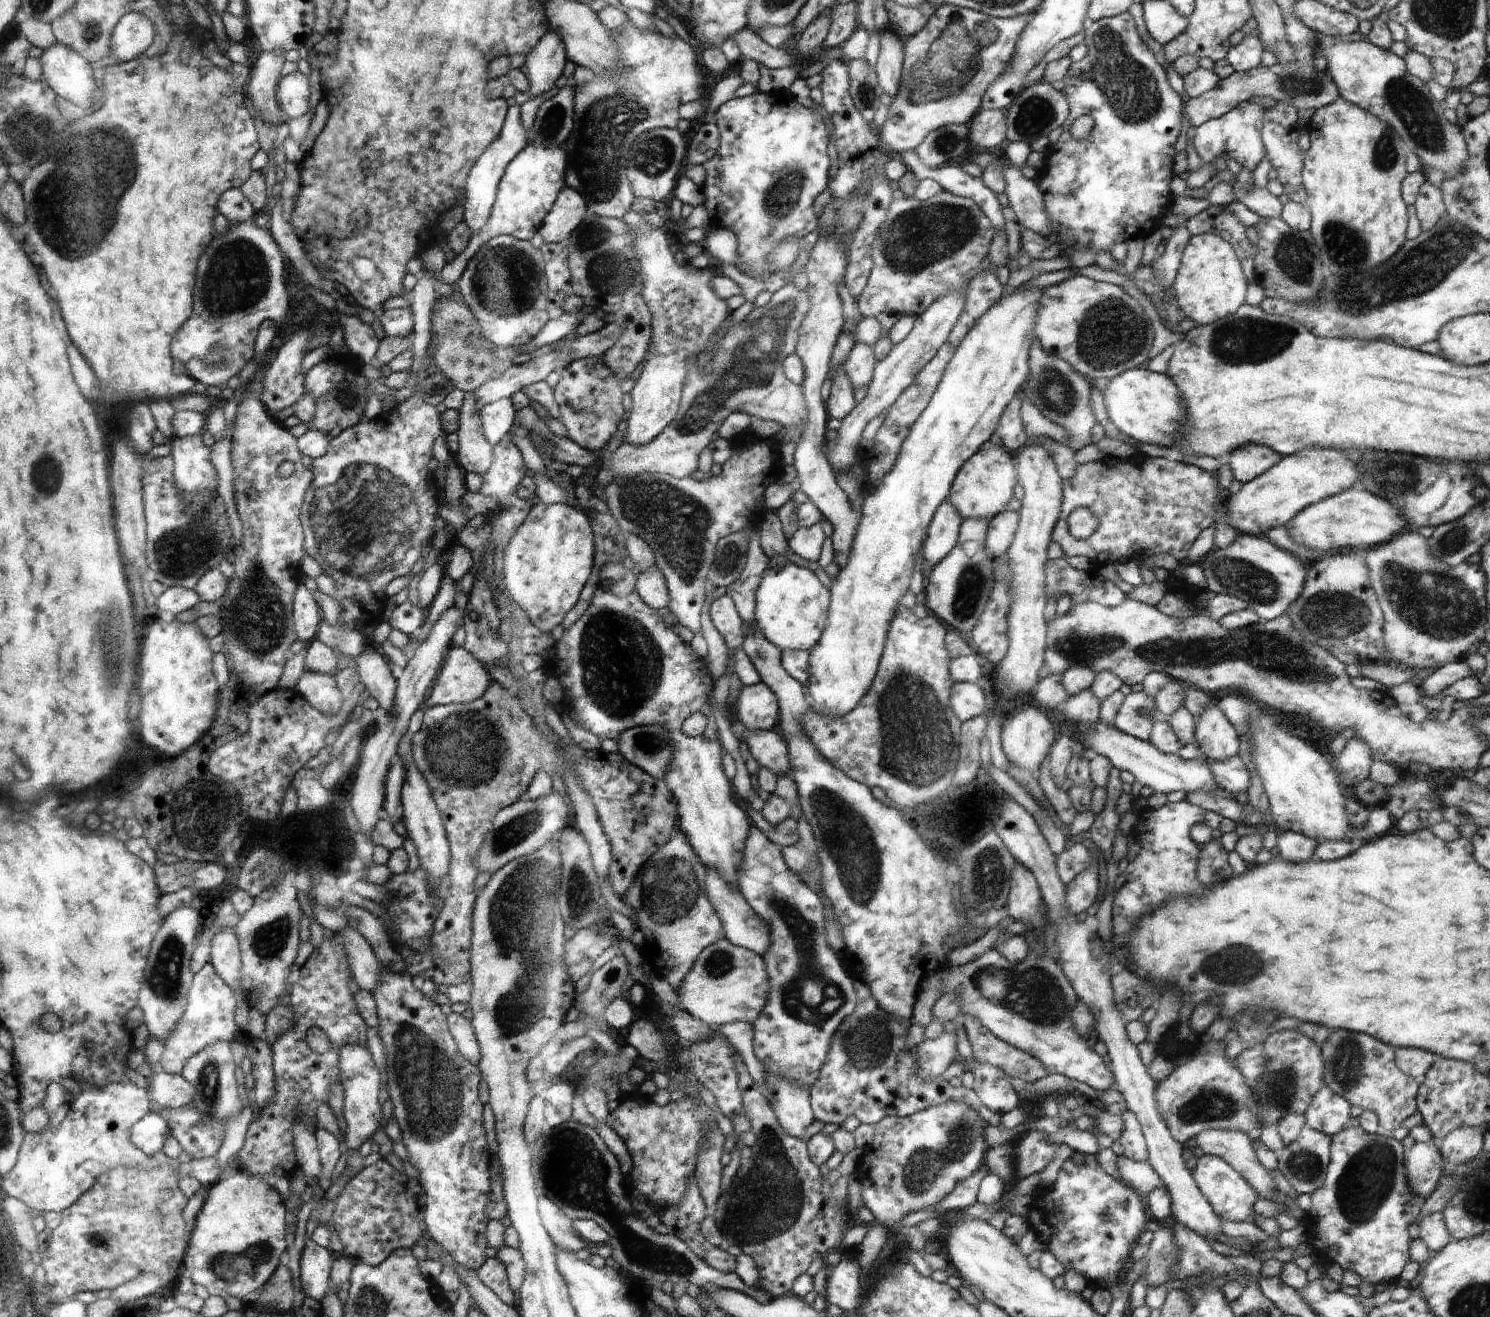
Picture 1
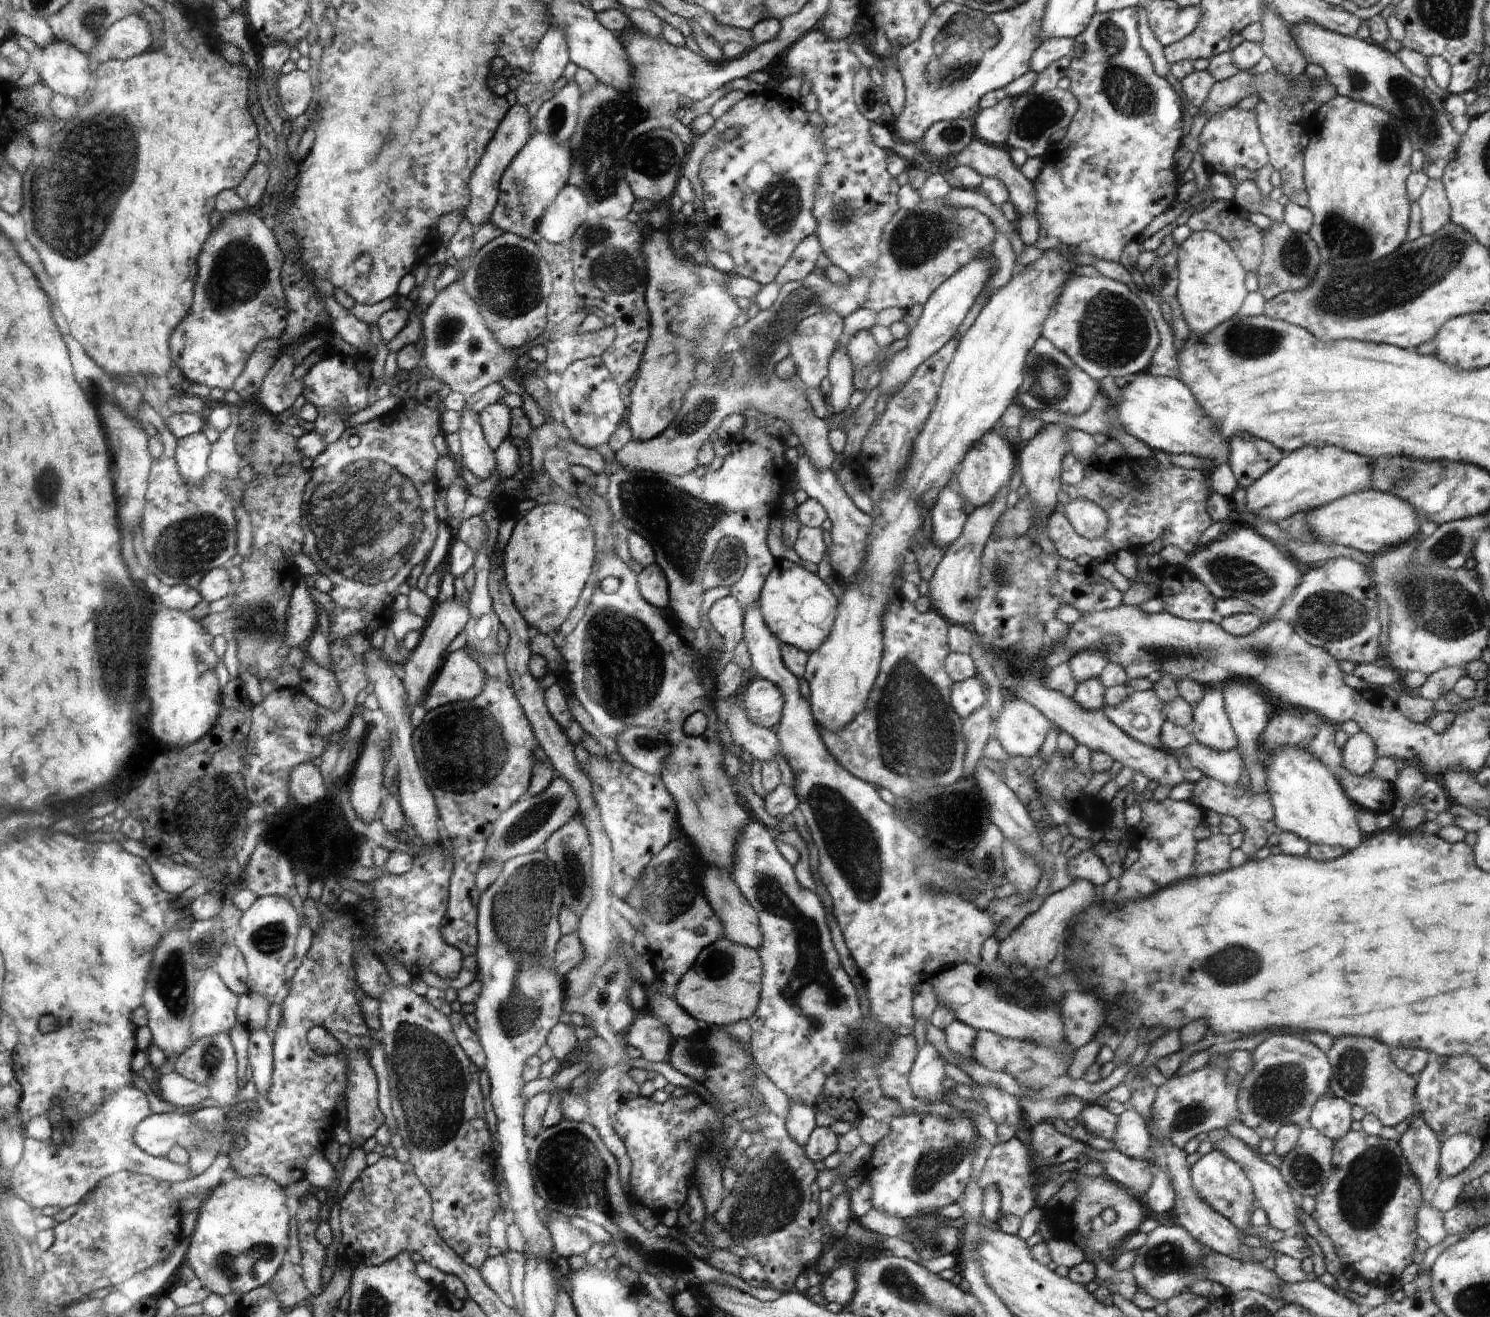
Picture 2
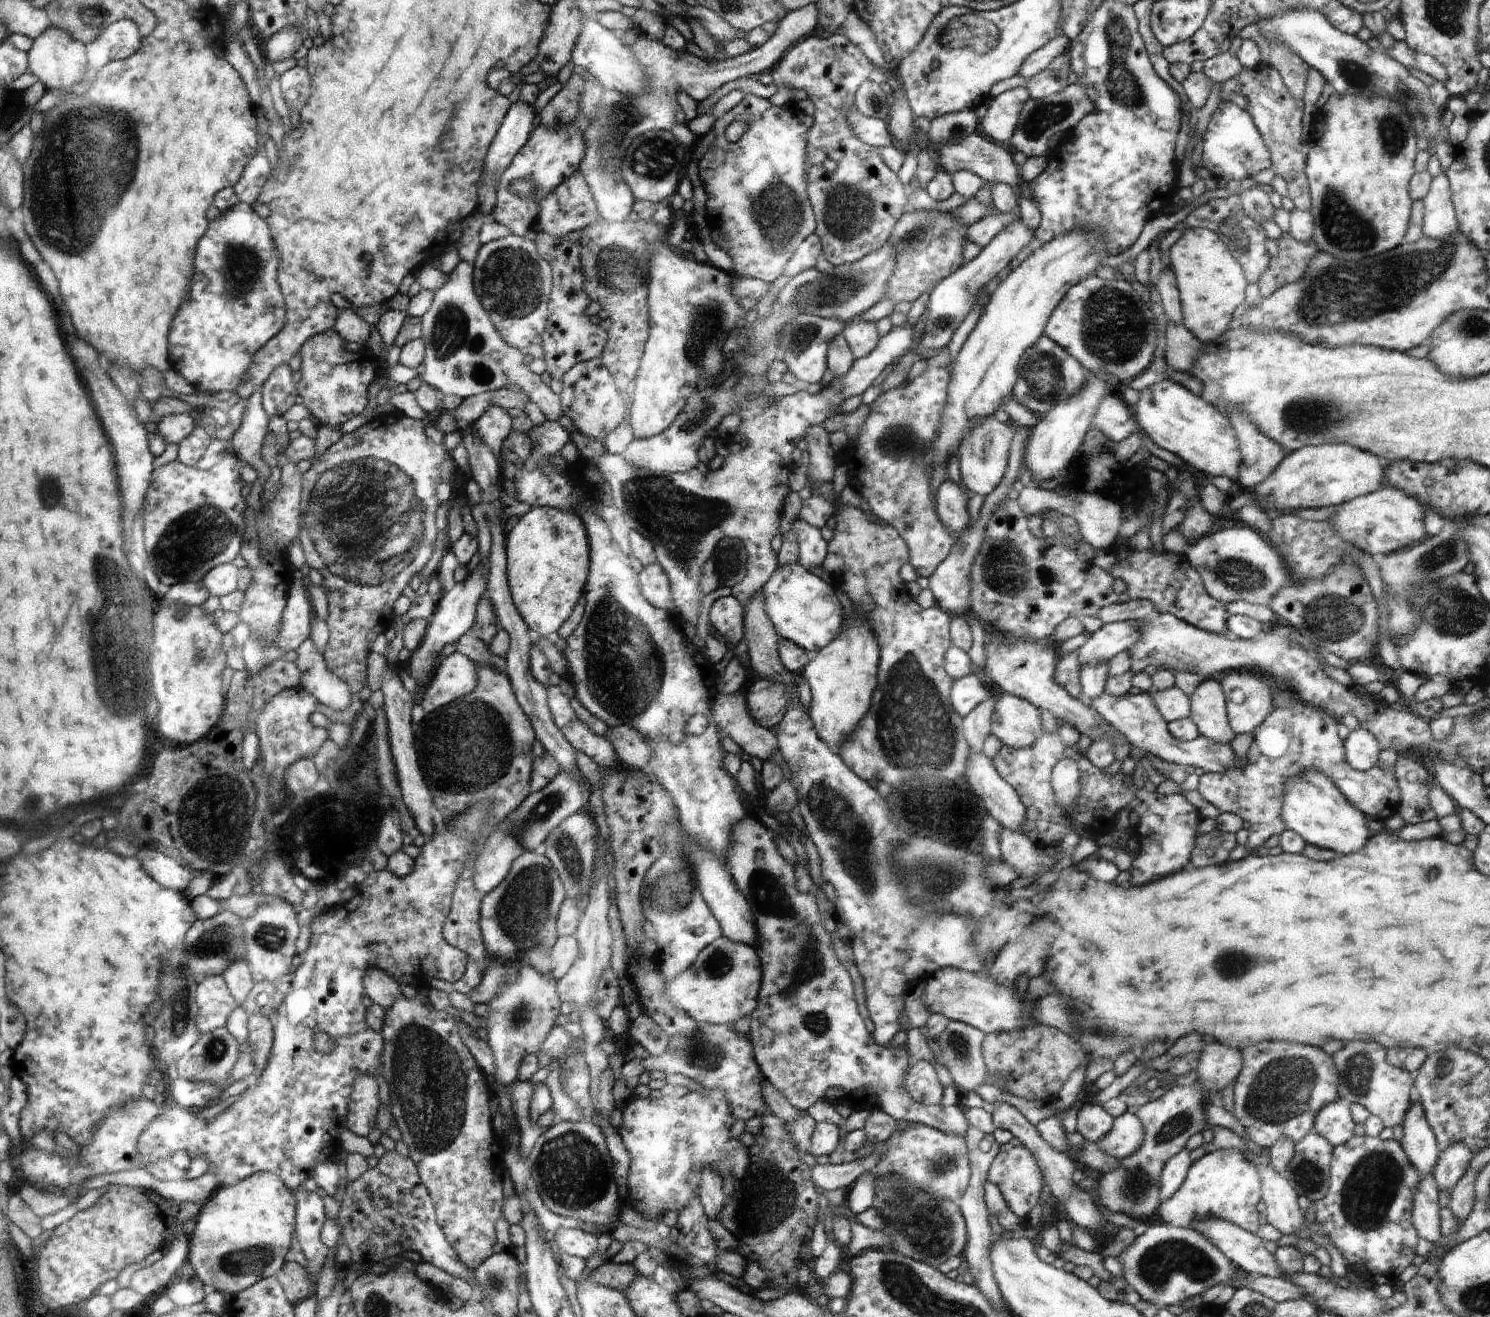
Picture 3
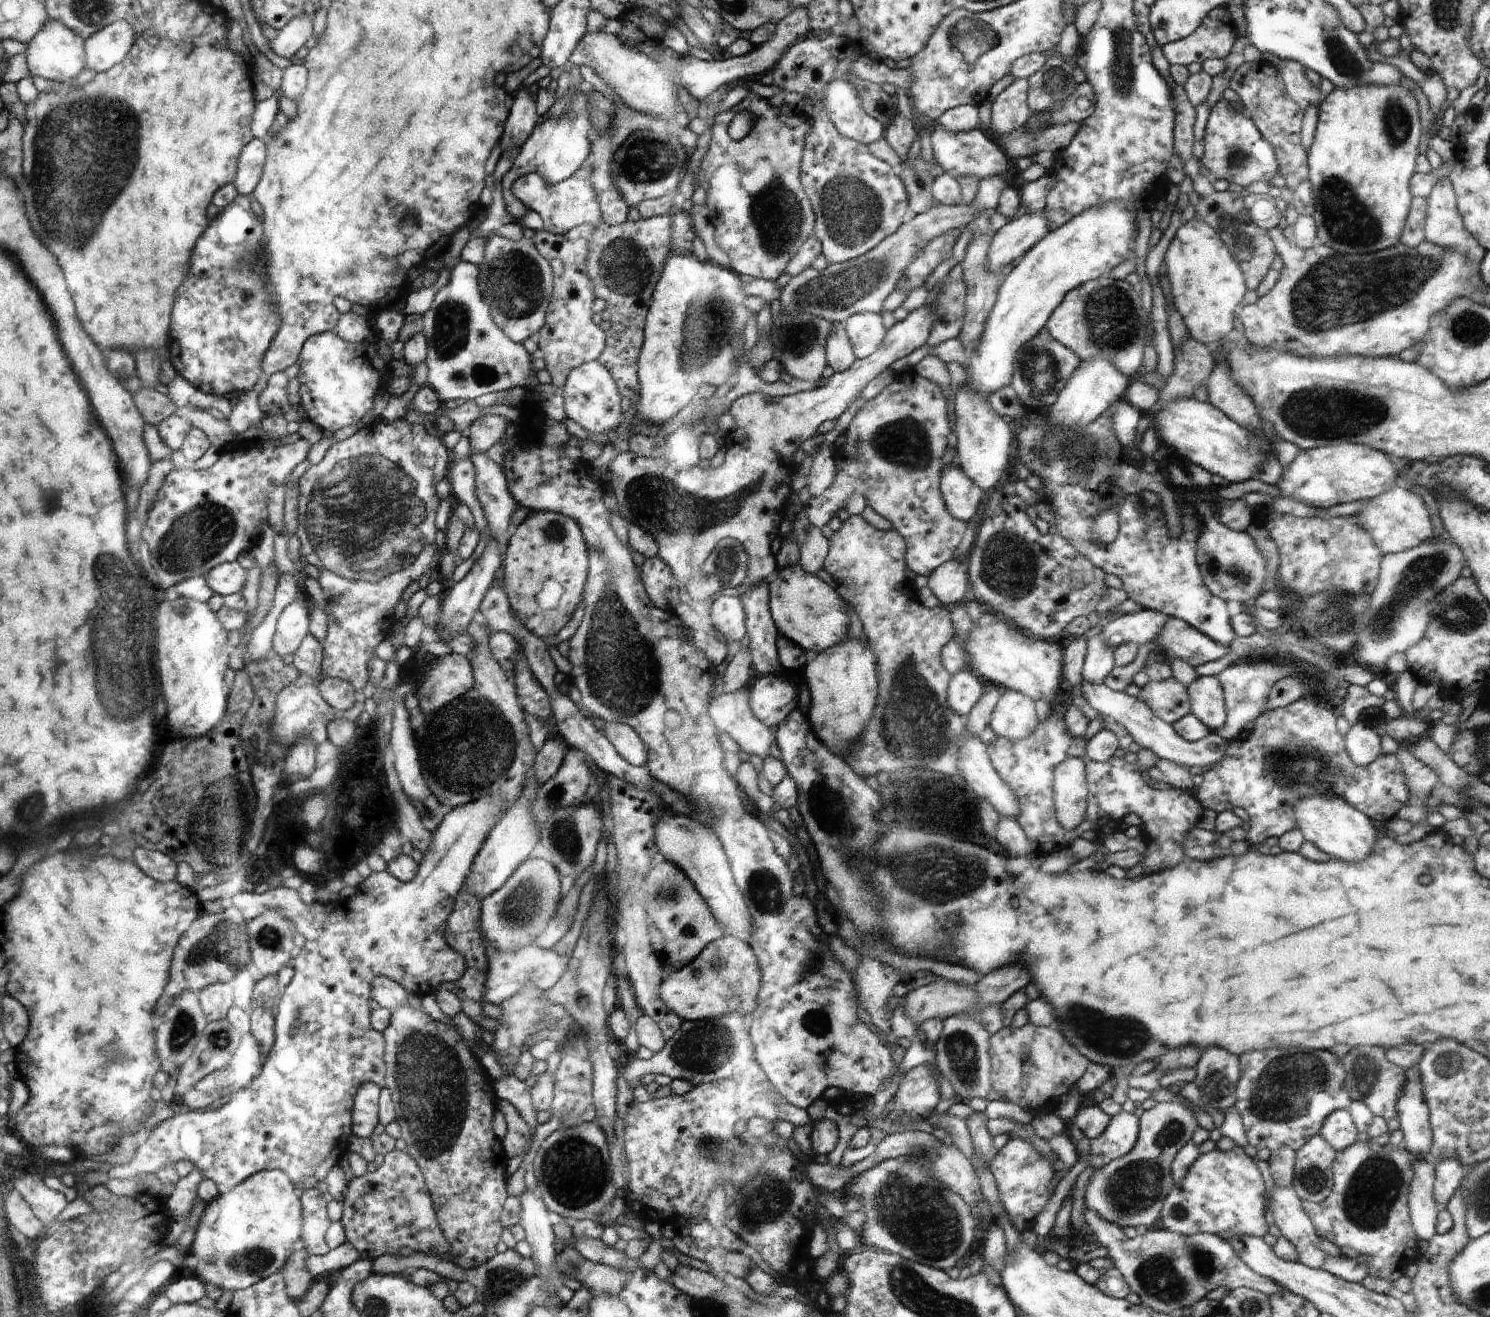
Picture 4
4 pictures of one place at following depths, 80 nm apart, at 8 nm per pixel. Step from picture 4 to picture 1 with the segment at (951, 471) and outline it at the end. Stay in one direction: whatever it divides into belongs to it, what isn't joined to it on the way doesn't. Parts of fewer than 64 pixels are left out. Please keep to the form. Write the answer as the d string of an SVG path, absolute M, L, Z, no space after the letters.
M944 500L931 522L931 528L928 529L922 571L926 567L930 567L932 570L955 548L958 544L959 528L962 521L963 516L959 514L957 508L950 501Z

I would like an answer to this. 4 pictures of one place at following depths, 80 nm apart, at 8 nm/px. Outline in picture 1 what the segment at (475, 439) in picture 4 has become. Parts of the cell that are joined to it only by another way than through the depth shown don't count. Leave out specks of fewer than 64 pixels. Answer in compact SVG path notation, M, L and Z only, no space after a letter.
M507 398L485 404L481 410L481 421L486 440L496 446L508 434L516 411Z

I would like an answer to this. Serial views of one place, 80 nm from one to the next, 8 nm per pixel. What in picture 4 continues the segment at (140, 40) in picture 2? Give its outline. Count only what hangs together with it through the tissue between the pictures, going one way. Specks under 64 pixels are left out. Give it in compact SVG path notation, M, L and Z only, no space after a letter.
M122 19L100 29L86 40L88 77L103 73L122 62L131 52L137 32L131 19Z

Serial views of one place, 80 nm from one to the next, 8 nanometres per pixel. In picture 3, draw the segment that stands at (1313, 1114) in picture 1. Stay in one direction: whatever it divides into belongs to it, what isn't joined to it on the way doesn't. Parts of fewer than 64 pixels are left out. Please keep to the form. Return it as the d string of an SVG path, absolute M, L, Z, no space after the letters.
M1338 1100L1326 1105L1316 1115L1313 1130L1326 1138L1333 1147L1337 1147L1355 1135L1354 1126L1348 1103Z

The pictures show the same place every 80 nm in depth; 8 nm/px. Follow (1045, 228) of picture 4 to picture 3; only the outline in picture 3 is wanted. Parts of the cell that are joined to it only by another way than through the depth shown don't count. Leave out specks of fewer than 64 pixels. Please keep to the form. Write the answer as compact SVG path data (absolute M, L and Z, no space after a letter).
M1018 219L1001 230L985 247L982 247L975 258L961 266L955 273L938 281L928 298L926 324L924 324L922 338L918 343L930 348L946 347L956 329L964 322L968 312L973 308L978 292L992 278L996 278L1022 248L1030 246L1034 240L1035 230L1022 219Z

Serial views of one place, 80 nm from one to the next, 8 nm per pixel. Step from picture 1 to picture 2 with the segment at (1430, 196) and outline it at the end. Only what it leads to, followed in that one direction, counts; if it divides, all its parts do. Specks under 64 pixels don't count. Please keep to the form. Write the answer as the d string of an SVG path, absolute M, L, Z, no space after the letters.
M1428 179L1417 203L1421 210L1421 229L1424 235L1437 233L1451 221L1451 206L1441 179Z

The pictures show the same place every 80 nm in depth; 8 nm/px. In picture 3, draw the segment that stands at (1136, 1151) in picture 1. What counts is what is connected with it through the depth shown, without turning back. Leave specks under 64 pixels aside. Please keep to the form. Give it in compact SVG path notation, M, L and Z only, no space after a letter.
M1126 1111L1114 1119L1110 1132L1096 1144L1100 1150L1119 1161L1139 1149L1143 1134L1144 1129L1140 1119L1137 1115Z

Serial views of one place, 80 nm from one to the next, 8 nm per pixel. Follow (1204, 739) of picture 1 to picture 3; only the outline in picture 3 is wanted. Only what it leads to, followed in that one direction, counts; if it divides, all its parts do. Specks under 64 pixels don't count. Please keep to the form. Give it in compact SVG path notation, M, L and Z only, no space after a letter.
M1208 677L1193 690L1190 718L1196 723L1200 735L1213 741L1230 743L1235 737L1229 725L1227 702L1218 678Z

